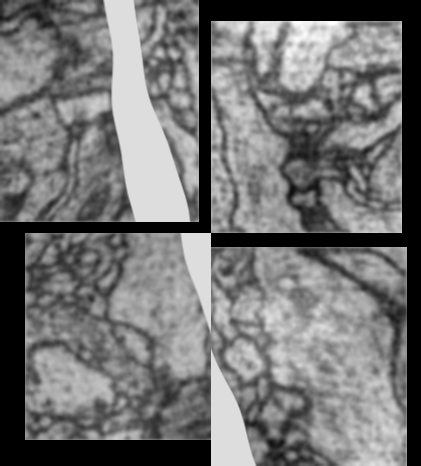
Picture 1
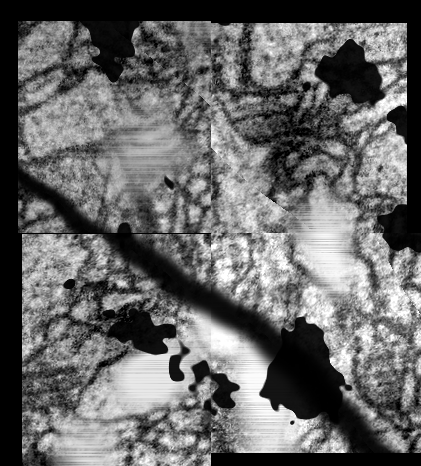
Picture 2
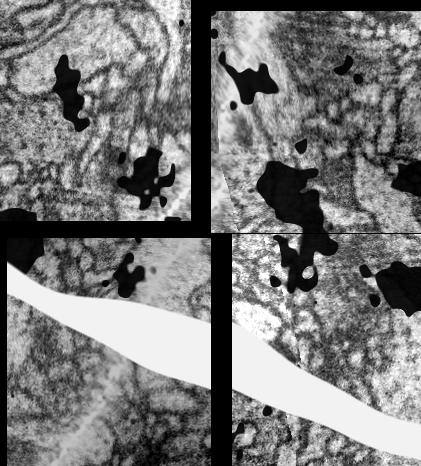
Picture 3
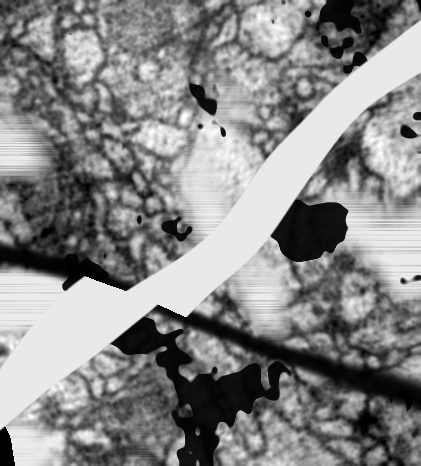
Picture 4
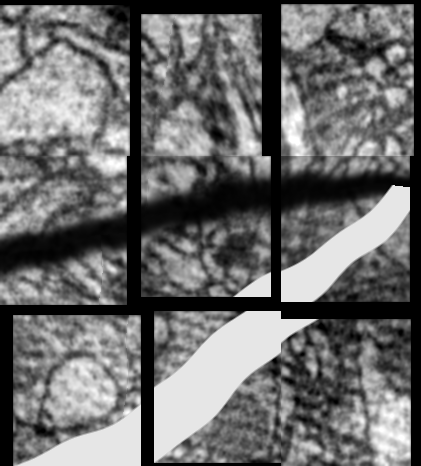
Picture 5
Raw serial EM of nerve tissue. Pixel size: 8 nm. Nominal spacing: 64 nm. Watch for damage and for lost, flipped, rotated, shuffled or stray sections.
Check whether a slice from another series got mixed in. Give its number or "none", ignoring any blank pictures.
none

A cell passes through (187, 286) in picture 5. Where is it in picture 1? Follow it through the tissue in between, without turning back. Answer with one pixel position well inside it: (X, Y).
(244, 356)

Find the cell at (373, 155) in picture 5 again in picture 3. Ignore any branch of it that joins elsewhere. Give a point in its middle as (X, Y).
(367, 122)

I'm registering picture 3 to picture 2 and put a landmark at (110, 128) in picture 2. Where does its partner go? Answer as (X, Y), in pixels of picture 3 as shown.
(99, 57)

